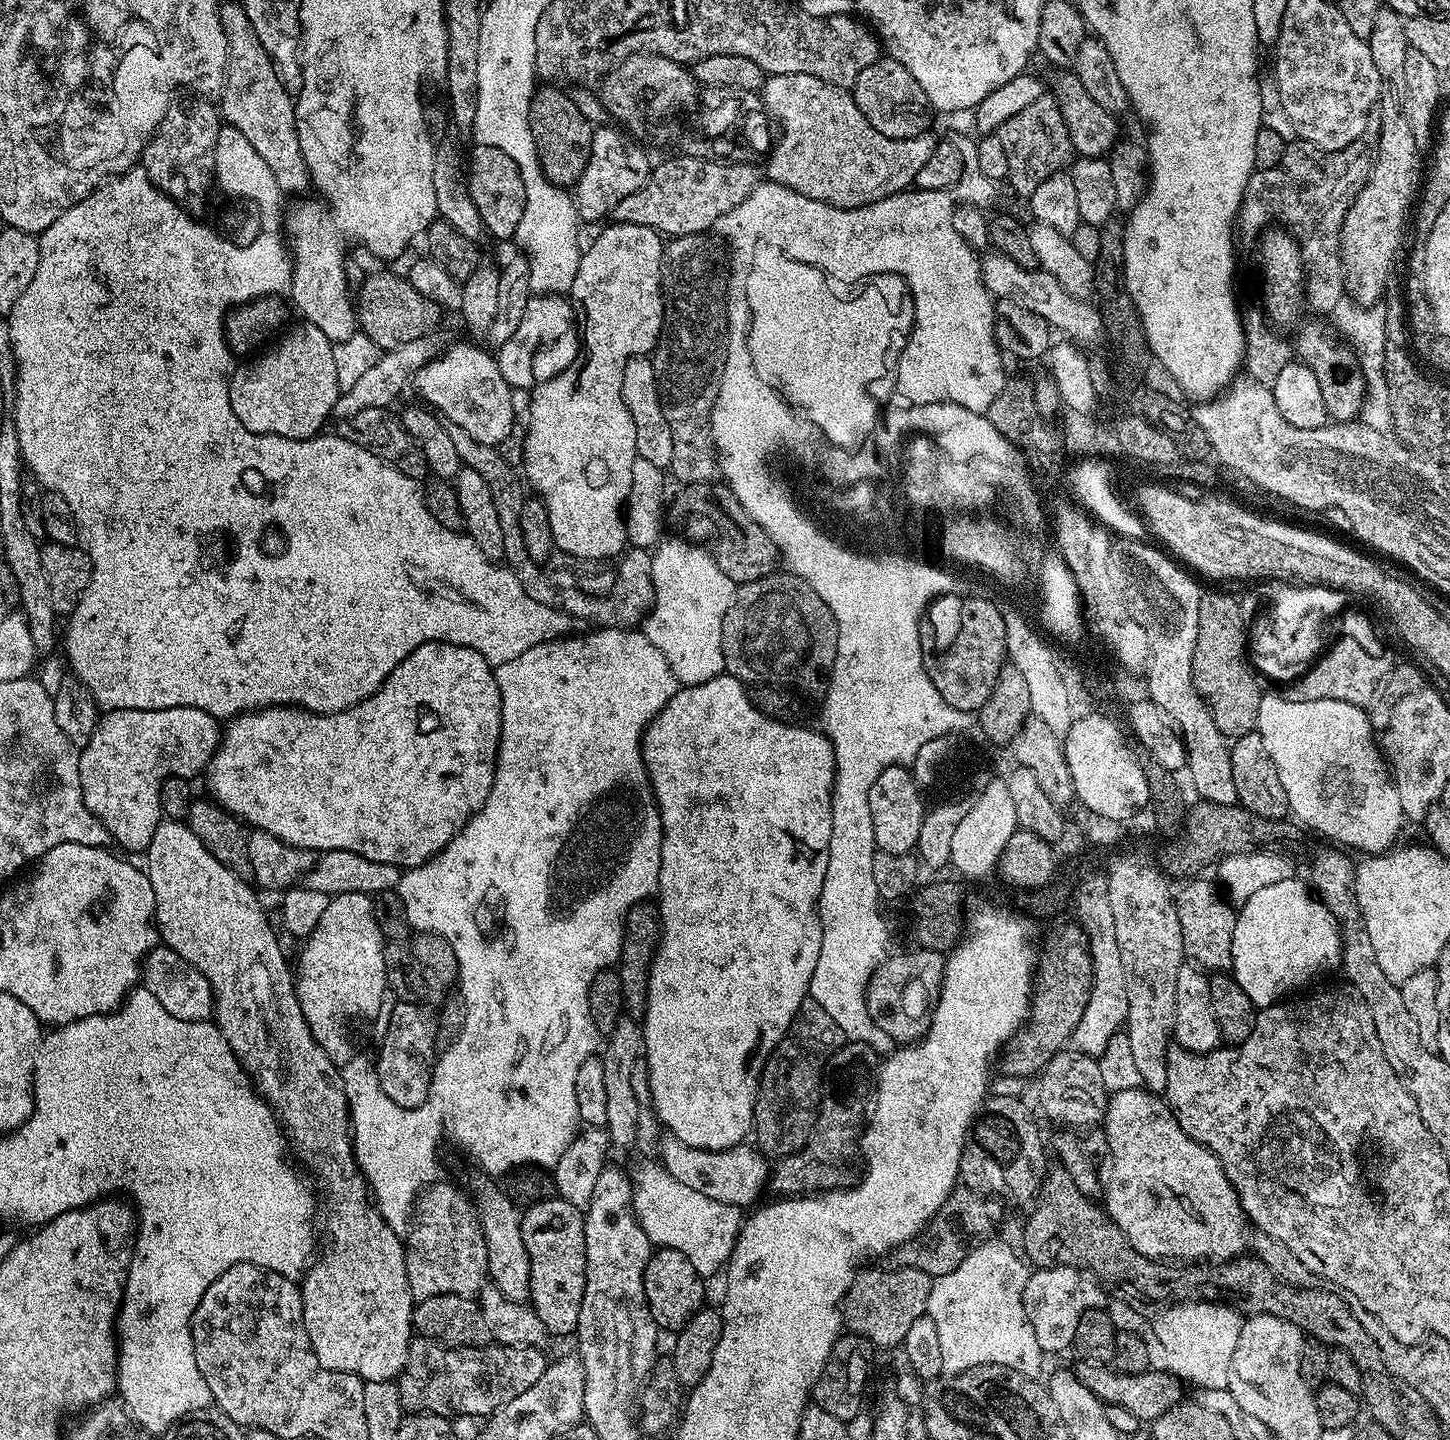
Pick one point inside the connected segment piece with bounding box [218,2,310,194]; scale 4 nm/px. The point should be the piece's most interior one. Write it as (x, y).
(254, 101)

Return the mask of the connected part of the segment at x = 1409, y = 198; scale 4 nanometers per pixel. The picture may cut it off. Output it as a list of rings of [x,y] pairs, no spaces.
[[[1380,6],[1373,16],[1373,29],[1367,41],[1370,58],[1374,58],[1374,66],[1378,66],[1380,79],[1380,139],[1374,152],[1374,163],[1346,210],[1340,231],[1340,261],[1344,267],[1344,286],[1354,303],[1365,306],[1375,305],[1379,301],[1376,299],[1383,294],[1384,287],[1388,284],[1388,275],[1392,272],[1396,251],[1399,250],[1400,239],[1404,236],[1404,219],[1409,219],[1410,209],[1422,184],[1422,150],[1416,145],[1414,130],[1410,130],[1410,118],[1406,118],[1404,113],[1402,70],[1406,66],[1409,49],[1404,29],[1405,17],[1387,6]]]

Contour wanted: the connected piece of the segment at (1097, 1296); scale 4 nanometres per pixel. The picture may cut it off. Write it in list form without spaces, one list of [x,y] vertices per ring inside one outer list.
[[[1036,1268],[1026,1282],[1022,1302],[1042,1352],[1050,1354],[1071,1349],[1074,1330],[1078,1330],[1078,1318],[1082,1318],[1082,1314],[1091,1308],[1104,1308],[1104,1296],[1105,1289],[1079,1268]]]

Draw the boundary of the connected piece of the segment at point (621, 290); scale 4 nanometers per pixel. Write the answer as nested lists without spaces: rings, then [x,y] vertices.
[[[609,223],[609,228],[604,228],[596,236],[596,241],[592,245],[583,249],[580,261],[578,262],[578,274],[580,275],[580,296],[574,301],[575,307],[580,308],[584,315],[582,320],[582,351],[578,357],[580,359],[580,374],[558,374],[549,380],[539,381],[531,389],[532,409],[528,412],[528,424],[526,423],[526,435],[524,437],[524,463],[522,465],[523,475],[527,483],[532,488],[535,495],[546,506],[546,514],[550,514],[550,530],[552,537],[559,551],[577,556],[578,558],[590,558],[591,560],[611,561],[612,556],[619,557],[625,551],[628,544],[628,531],[624,525],[626,515],[626,505],[630,494],[630,482],[632,481],[632,471],[634,462],[638,458],[636,450],[636,431],[634,430],[634,418],[624,401],[622,386],[624,385],[624,371],[626,362],[630,362],[632,356],[639,356],[641,353],[648,354],[656,347],[660,341],[660,331],[664,325],[664,292],[660,288],[660,271],[662,270],[662,258],[664,257],[665,241],[661,233],[655,232],[650,226],[638,226],[637,224],[617,224]]]

